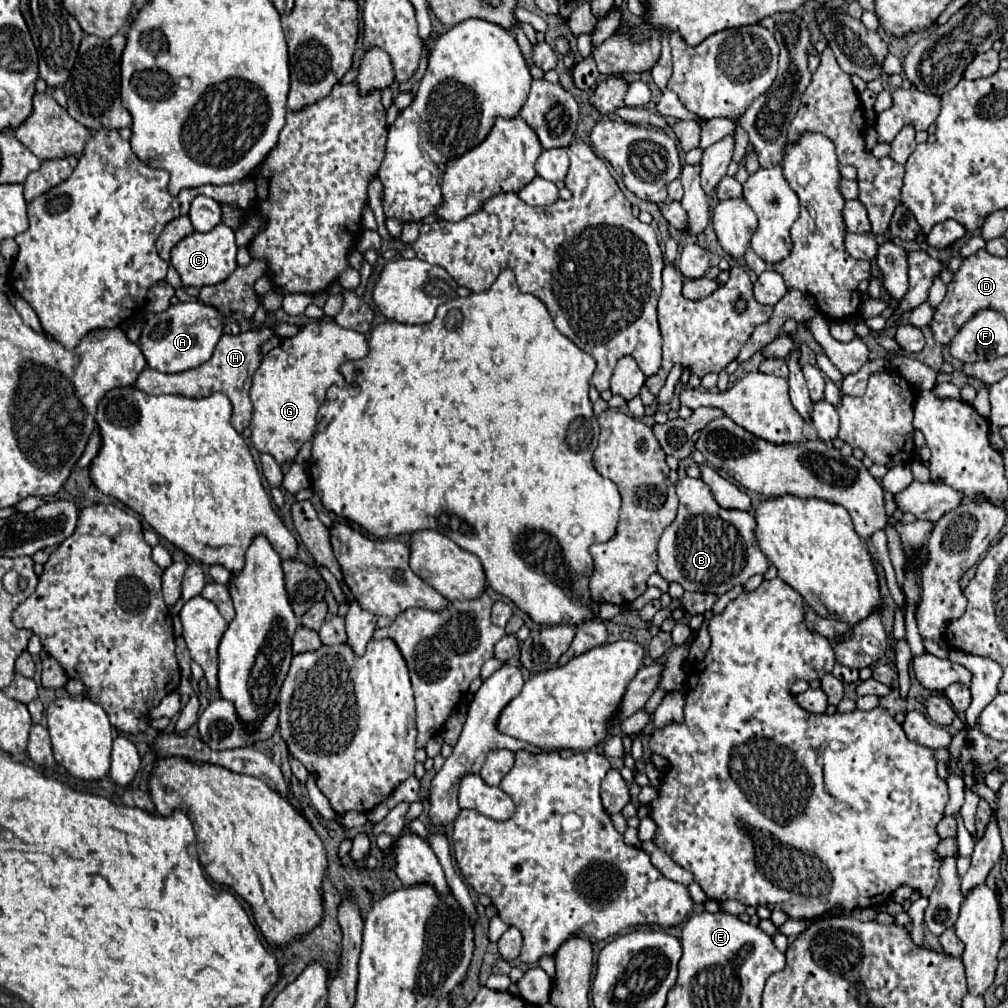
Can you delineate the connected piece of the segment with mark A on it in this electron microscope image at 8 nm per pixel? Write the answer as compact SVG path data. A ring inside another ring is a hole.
M189 301L171 305L167 311L151 315L151 319L145 321L139 343L151 369L157 369L161 373L181 373L209 361L221 335L223 335L223 313L211 305Z

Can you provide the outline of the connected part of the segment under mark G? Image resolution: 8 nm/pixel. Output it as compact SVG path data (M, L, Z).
M313 321L307 323L295 337L287 337L271 349L259 369L255 371L253 377L253 387L251 387L251 401L253 401L253 419L251 419L251 441L259 453L269 453L275 457L275 461L281 465L285 461L293 461L297 451L305 441L309 441L315 433L315 415L319 407L325 401L325 391L331 385L343 385L343 377L339 373L339 367L345 361L357 361L367 355L367 337L363 333L339 327L335 321Z

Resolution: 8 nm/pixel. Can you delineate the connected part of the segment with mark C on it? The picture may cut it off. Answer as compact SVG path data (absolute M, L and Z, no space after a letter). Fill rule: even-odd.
M219 223L213 231L209 233L191 233L185 239L181 239L173 249L171 249L171 265L177 269L181 281L185 287L205 287L205 285L217 285L225 281L237 267L235 261L237 245L235 245L235 233L231 227L225 223Z

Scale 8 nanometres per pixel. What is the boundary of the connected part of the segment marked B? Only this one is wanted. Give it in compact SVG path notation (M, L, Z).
M685 477L677 481L677 495L679 495L679 513L675 521L663 531L659 539L659 563L657 571L667 583L679 583L685 591L699 591L699 593L713 593L723 595L737 585L745 585L749 577L763 575L769 569L765 555L761 553L757 539L755 539L755 517L749 511L739 509L723 509L713 499L709 487L701 479Z

